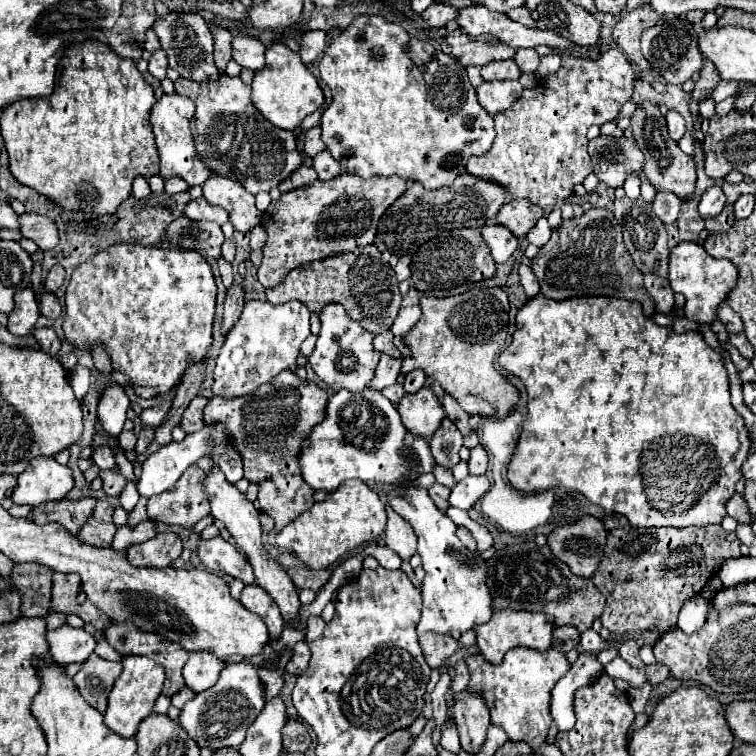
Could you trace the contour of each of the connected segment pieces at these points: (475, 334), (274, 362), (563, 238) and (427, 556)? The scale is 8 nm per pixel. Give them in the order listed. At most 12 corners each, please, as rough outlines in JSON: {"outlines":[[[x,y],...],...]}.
{"outlines":[[[502,287],[420,297],[402,373],[424,369],[470,415],[506,417],[494,369]],[[248,301],[212,393],[254,393],[300,355],[304,303]],[[608,209],[552,229],[542,295],[654,303]],[[410,481],[388,505],[412,523],[422,581],[418,633],[492,619],[488,567]]]}

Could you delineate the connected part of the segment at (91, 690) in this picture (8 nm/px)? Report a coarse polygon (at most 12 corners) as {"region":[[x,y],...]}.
{"region":[[92,653],[74,683],[94,709],[104,713],[122,671],[120,661]]}

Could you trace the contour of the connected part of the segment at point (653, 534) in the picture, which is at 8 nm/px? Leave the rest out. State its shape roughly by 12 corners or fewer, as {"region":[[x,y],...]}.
{"region":[[608,513],[592,581],[614,635],[676,627],[740,539]]}

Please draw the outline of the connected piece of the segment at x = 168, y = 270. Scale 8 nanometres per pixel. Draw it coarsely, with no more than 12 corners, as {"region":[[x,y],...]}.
{"region":[[112,245],[66,289],[66,341],[100,341],[138,397],[212,347],[198,251]]}

